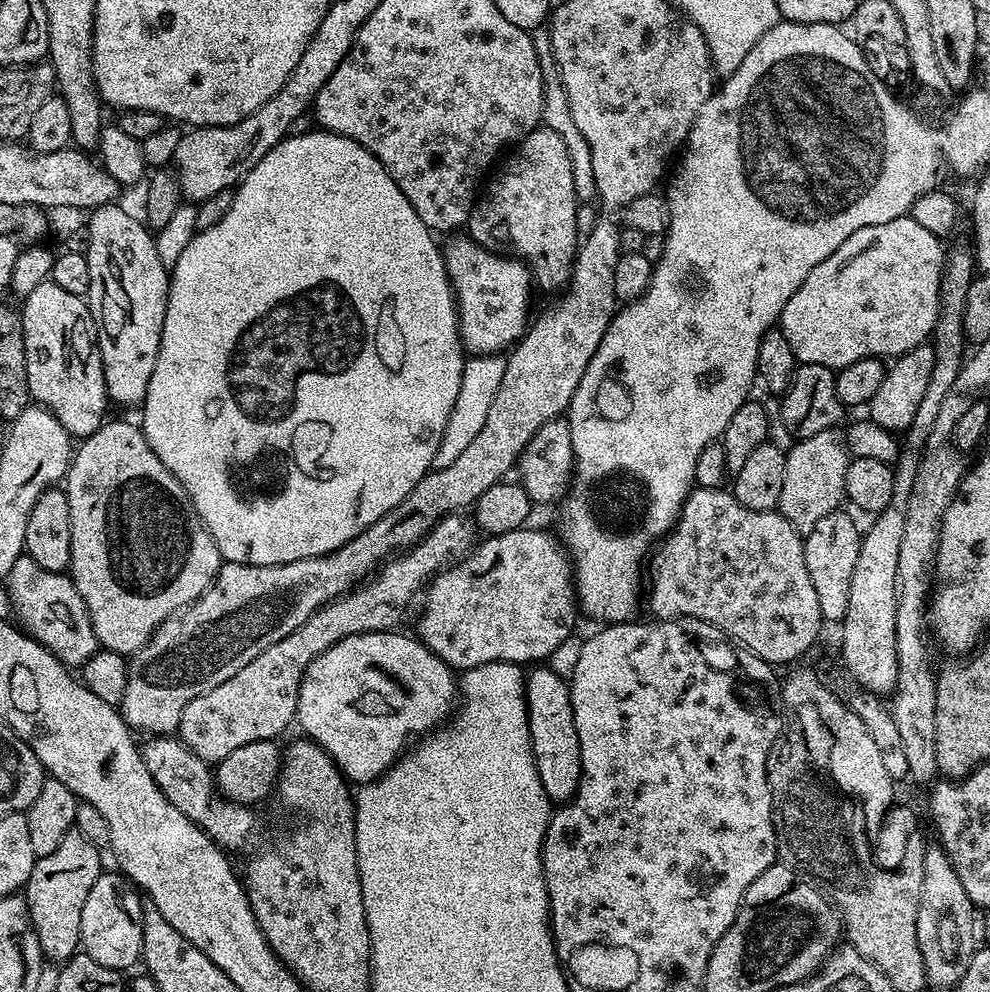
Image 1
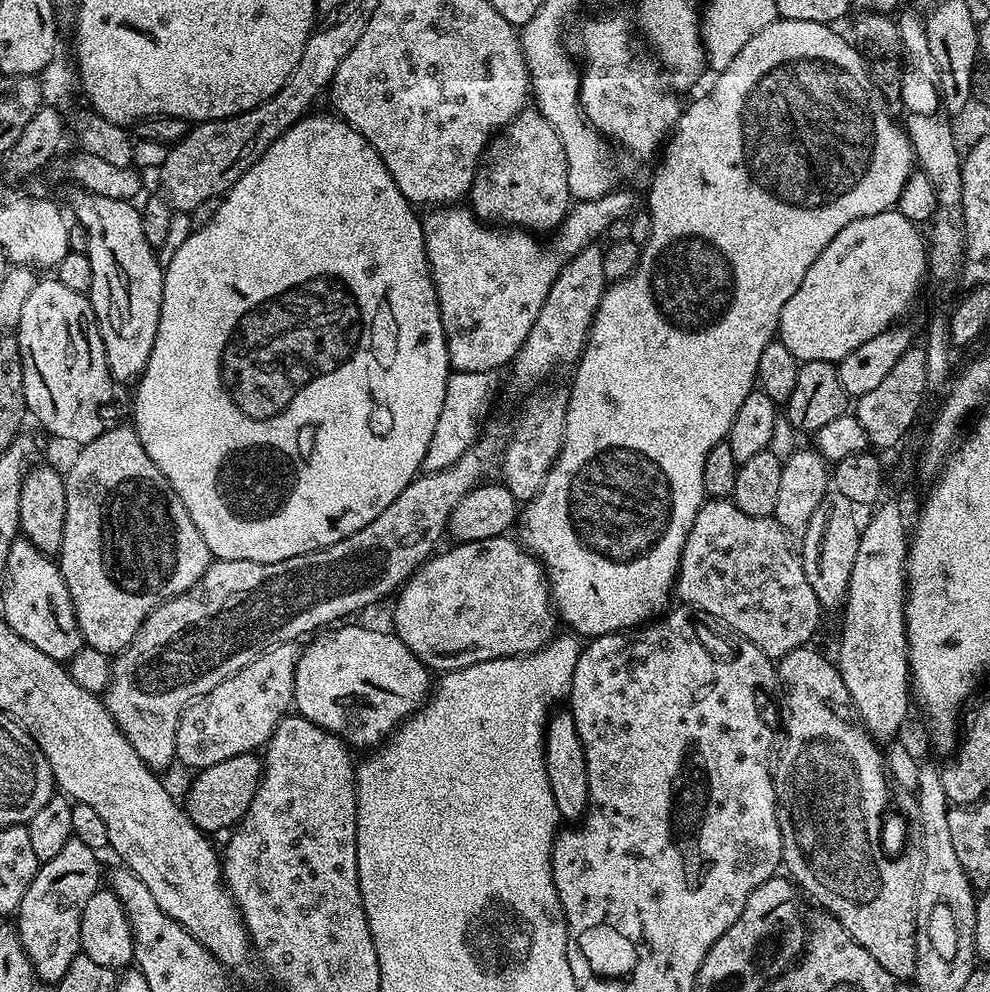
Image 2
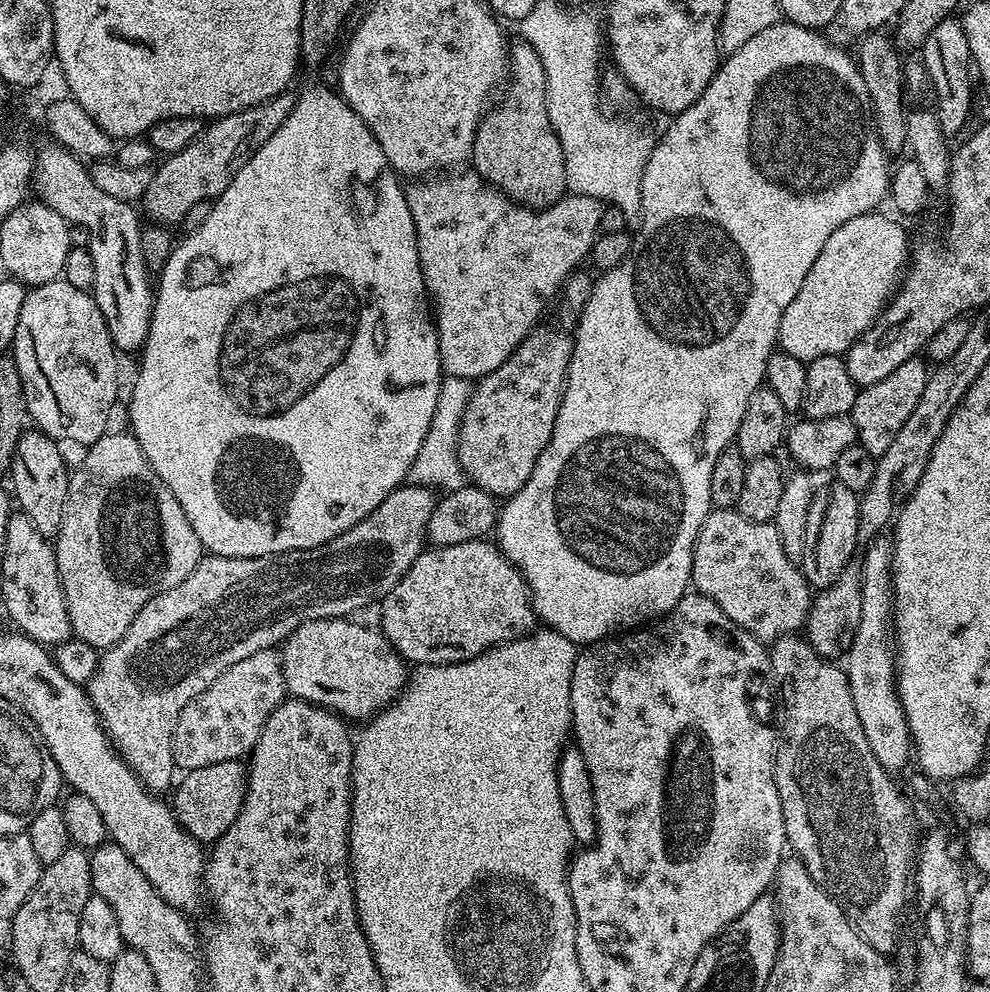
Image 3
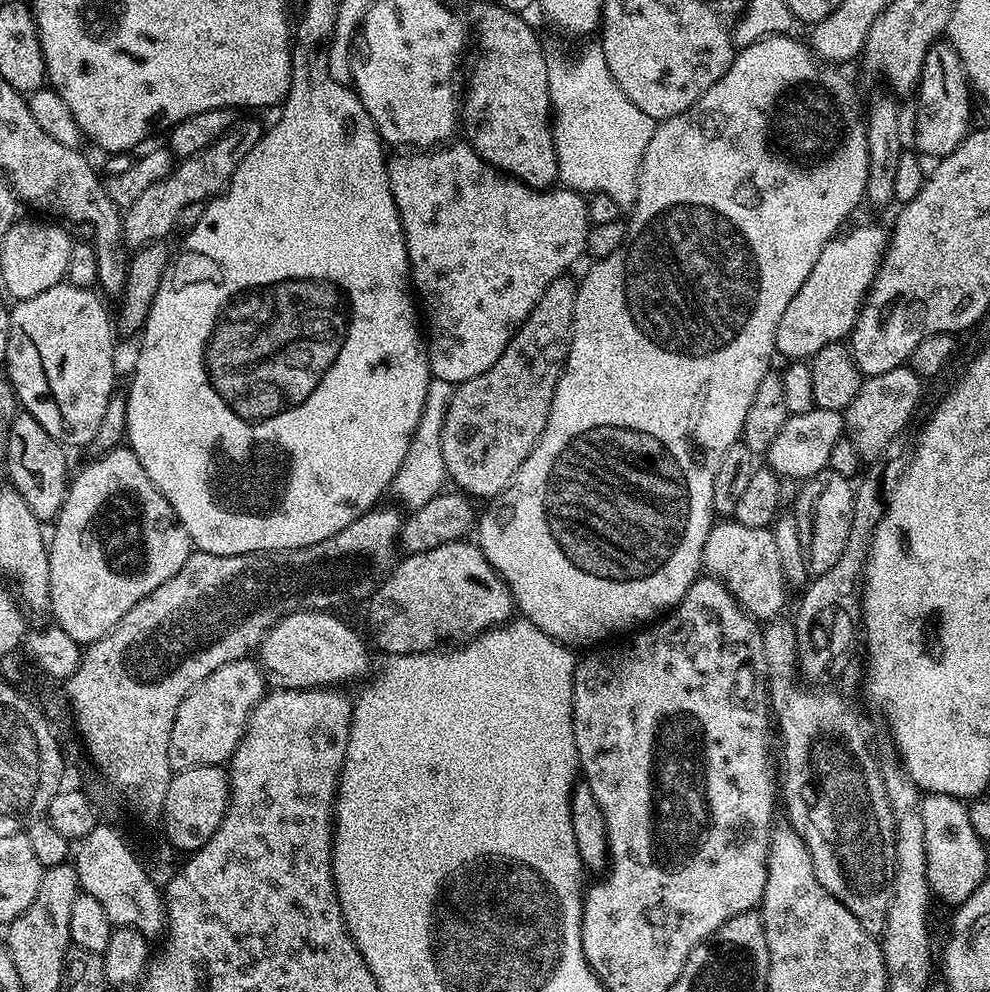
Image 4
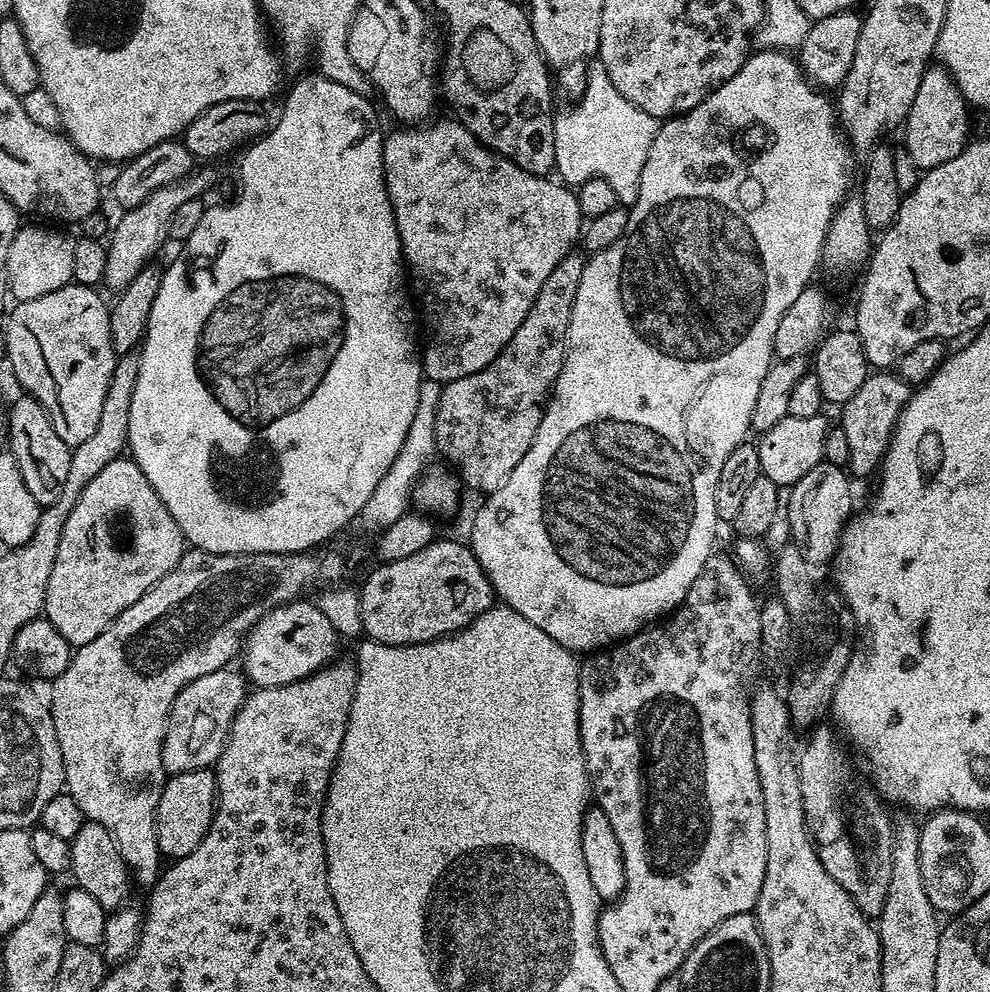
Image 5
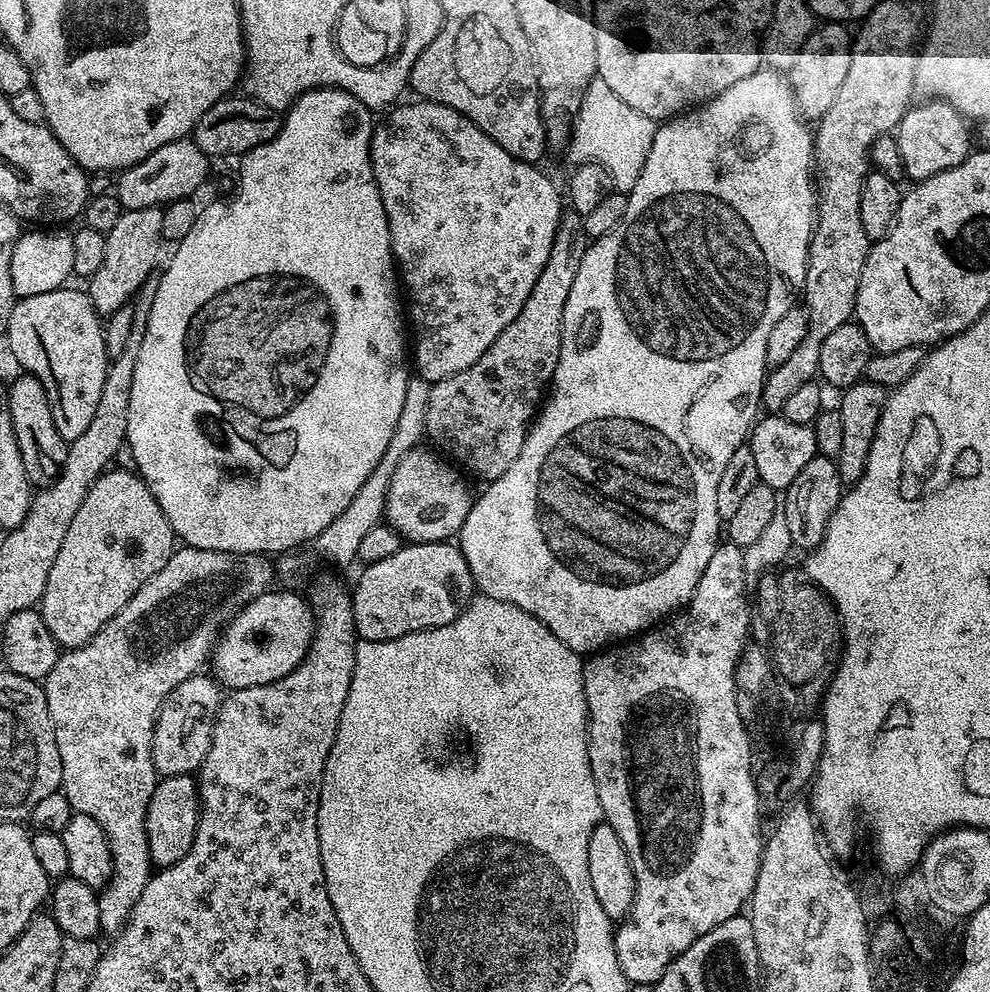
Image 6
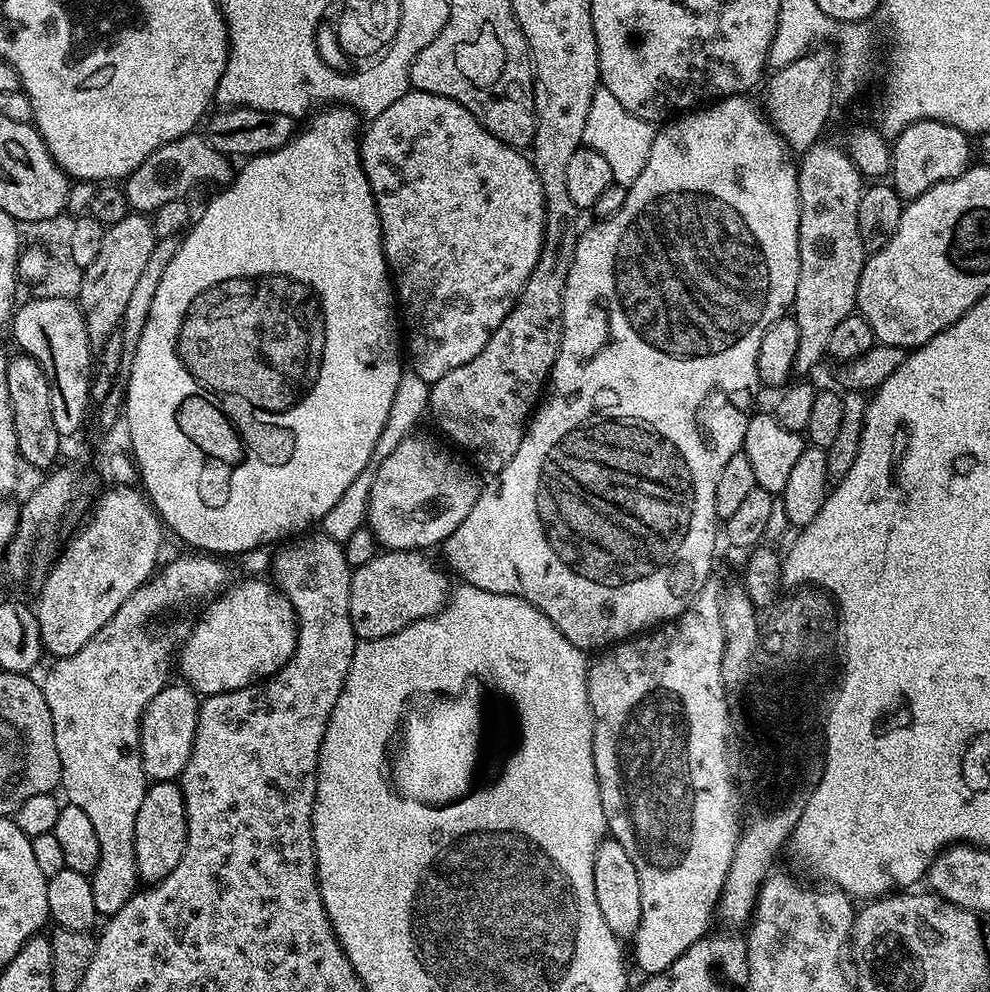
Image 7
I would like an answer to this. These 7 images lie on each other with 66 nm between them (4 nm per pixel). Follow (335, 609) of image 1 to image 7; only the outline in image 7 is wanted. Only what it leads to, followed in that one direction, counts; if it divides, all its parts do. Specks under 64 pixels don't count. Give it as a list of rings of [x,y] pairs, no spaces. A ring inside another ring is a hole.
[[[170,682],[150,698],[140,719],[140,753],[149,781],[176,780],[182,774],[186,762],[190,762],[201,703],[201,697],[184,682]]]

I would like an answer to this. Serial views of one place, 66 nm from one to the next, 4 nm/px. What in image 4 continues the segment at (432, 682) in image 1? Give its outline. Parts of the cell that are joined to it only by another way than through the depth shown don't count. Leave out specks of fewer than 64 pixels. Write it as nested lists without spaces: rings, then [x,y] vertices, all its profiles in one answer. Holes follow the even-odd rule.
[[[301,610],[283,616],[264,635],[258,649],[258,663],[267,683],[281,688],[327,688],[343,685],[343,680],[356,680],[359,676],[369,675],[368,648],[363,638],[354,629],[348,628],[346,621],[339,620],[328,610]]]

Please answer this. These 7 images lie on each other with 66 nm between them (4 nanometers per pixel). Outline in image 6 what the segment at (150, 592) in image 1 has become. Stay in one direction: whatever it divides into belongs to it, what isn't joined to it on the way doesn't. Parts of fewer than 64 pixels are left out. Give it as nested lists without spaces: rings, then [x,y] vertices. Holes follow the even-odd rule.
[[[113,467],[103,472],[90,486],[82,506],[78,506],[78,514],[74,514],[74,522],[70,522],[70,530],[66,530],[66,538],[62,538],[62,546],[54,558],[54,566],[50,566],[50,578],[46,578],[46,590],[38,605],[40,616],[46,622],[46,630],[54,634],[56,643],[61,649],[80,648],[98,630],[102,630],[115,618],[118,610],[134,598],[134,594],[147,580],[154,578],[174,551],[174,533],[166,514],[162,514],[162,506],[150,494],[146,482],[135,471],[123,472]]]

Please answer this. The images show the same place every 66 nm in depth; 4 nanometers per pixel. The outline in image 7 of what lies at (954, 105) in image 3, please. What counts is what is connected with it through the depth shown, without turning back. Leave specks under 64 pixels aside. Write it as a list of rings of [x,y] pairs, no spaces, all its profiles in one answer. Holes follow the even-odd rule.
[[[919,120],[907,124],[891,141],[892,187],[900,197],[909,201],[926,194],[926,190],[930,190],[930,186],[938,186],[938,182],[958,178],[970,166],[968,140],[969,137],[962,129],[937,120]]]

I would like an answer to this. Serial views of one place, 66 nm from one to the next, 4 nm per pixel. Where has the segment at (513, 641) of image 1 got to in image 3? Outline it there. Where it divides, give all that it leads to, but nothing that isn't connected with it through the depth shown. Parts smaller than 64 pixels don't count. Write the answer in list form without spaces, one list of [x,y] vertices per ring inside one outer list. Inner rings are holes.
[[[483,538],[460,542],[458,545],[429,547],[427,550],[421,552],[420,557],[410,566],[410,570],[406,570],[406,574],[402,574],[398,586],[394,586],[394,590],[390,590],[390,594],[386,594],[383,600],[379,601],[379,631],[390,642],[390,646],[394,646],[396,653],[409,665],[419,666],[422,664],[457,664],[458,662],[466,662],[486,650],[497,648],[499,644],[506,644],[511,640],[522,638],[537,627],[538,617],[532,608],[532,593],[528,591],[528,584],[524,580],[524,575],[500,553],[499,547],[495,543],[489,542],[487,544],[487,542],[488,540]]]

